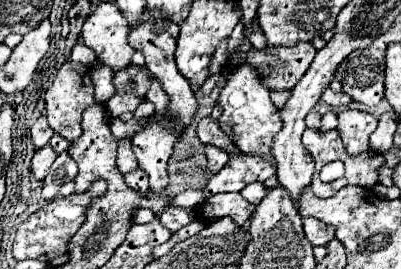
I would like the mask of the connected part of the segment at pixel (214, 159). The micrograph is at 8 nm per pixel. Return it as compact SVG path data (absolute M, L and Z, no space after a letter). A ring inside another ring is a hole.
M205 146L205 156L207 156L207 172L209 172L209 176L215 176L221 168L225 168L227 166L227 162L229 162L229 154L227 152L223 152L223 150L219 150L219 148L215 148L215 146Z

